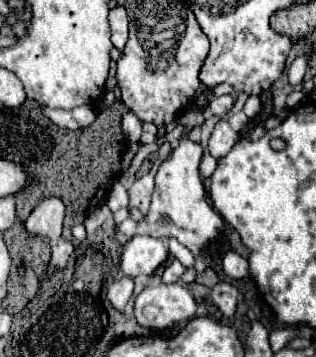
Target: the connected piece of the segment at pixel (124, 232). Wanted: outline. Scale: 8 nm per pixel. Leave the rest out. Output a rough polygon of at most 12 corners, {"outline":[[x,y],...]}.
{"outline":[[132,218],[116,224],[116,238],[128,240],[136,222]]}

